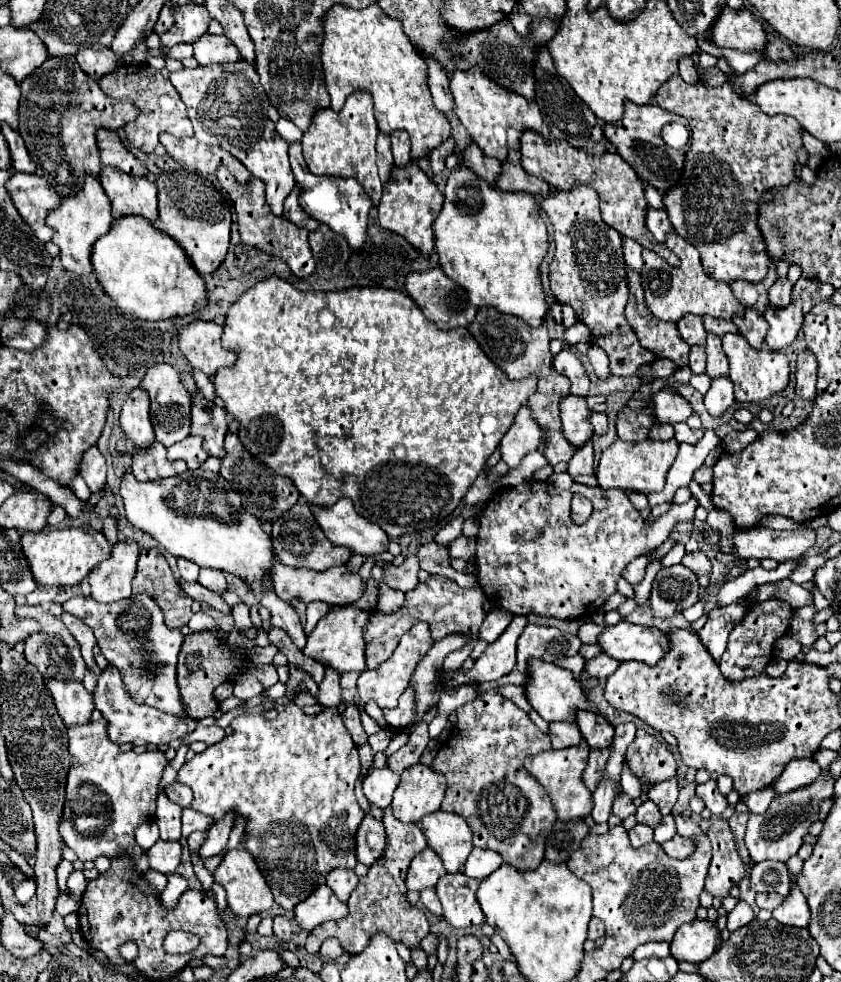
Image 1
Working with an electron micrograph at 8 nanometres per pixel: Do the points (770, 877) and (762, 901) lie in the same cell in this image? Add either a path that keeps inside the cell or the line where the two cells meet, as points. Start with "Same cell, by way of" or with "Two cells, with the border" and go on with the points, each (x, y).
Two cells, with the border (757, 893), (777, 892), (777, 894), (780, 894), (784, 897)

